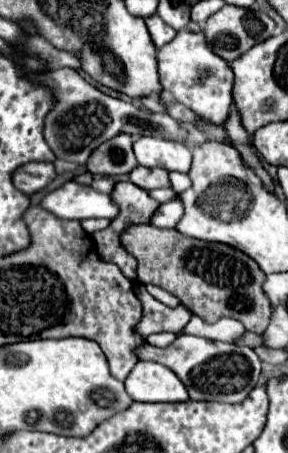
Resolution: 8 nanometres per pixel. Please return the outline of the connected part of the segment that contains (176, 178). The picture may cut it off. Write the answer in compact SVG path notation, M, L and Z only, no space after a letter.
M169 171L169 181L171 181L171 189L179 195L181 191L185 191L185 187L189 187L189 177L185 173L177 173L177 171Z

